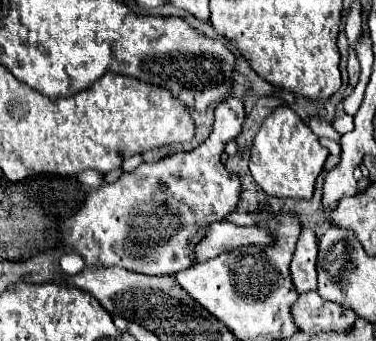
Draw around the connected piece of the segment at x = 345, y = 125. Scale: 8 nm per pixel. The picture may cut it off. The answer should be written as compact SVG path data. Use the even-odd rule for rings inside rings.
M344 114L343 116L335 119L331 125L335 127L335 131L339 132L340 134L345 134L353 130L354 118L350 115Z

